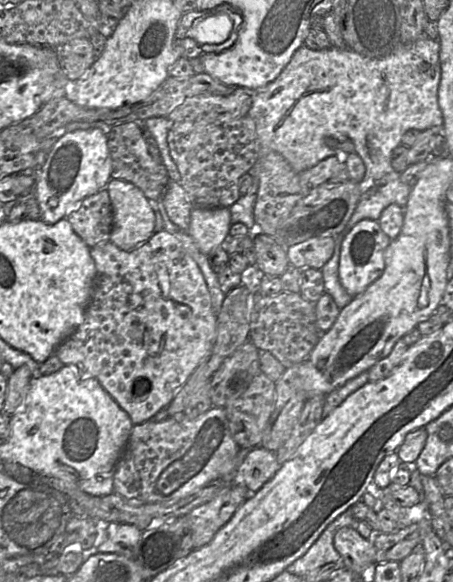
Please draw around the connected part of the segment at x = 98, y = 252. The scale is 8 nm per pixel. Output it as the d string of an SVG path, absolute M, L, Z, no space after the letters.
M164 229L154 233L147 242L130 251L122 250L111 242L105 242L92 247L90 254L95 263L96 278L92 296L85 311L85 318L77 329L56 348L54 354L40 364L39 372L41 375L49 375L59 371L64 364L76 365L84 373L83 375L90 375L100 383L120 408L129 415L134 425L141 424L168 406L191 374L209 354L216 337L217 315L213 311L207 284L196 262L181 242Z

